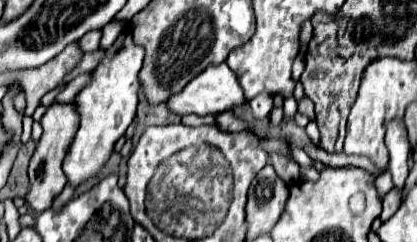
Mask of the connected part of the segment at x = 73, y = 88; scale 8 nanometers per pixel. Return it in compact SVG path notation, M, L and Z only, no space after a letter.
M80 74L80 76L76 76L72 82L68 82L68 84L62 88L62 92L56 96L54 102L60 102L60 104L64 104L64 102L72 102L72 98L76 98L76 94L80 92L80 86L84 86L86 80L88 80L88 74Z

